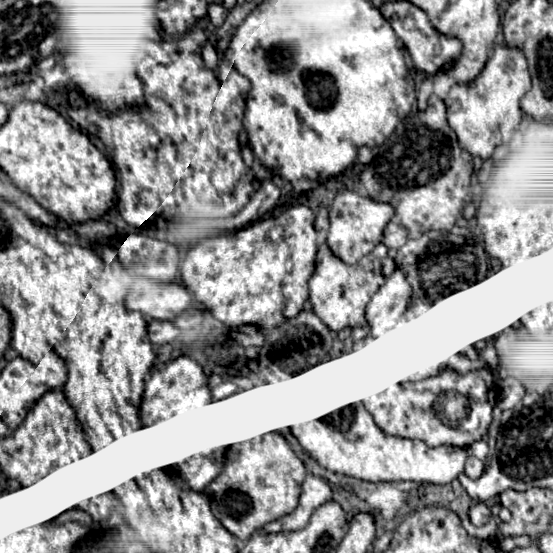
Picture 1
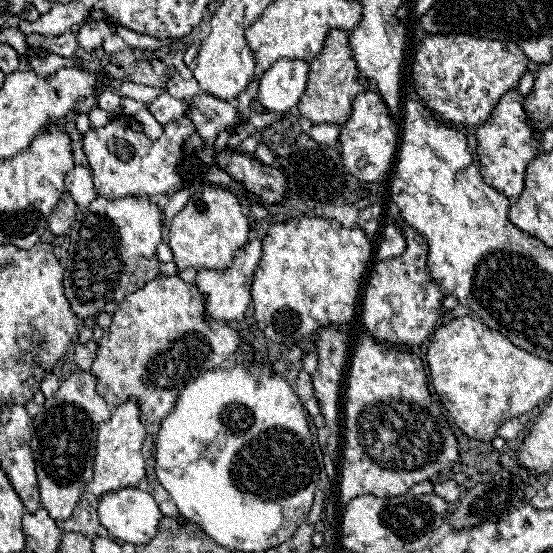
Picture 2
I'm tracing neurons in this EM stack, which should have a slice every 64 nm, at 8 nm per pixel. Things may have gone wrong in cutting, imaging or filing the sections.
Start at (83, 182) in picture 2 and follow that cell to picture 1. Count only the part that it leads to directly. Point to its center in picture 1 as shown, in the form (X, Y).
(511, 392)

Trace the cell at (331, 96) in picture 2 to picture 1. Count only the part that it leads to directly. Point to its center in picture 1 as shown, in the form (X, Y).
(262, 476)

